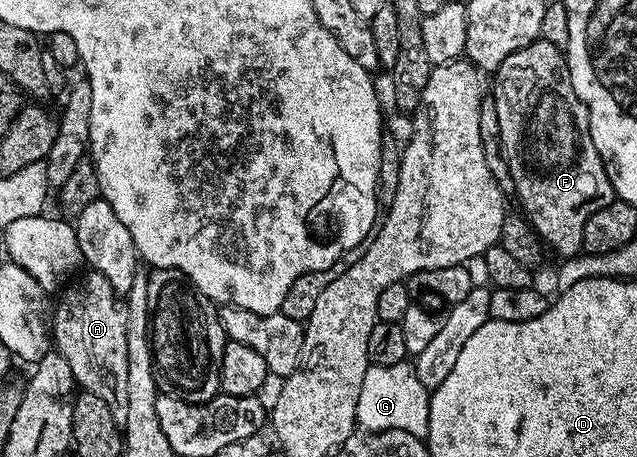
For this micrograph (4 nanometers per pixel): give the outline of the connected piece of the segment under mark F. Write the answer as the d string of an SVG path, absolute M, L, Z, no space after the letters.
M534 40L516 50L516 54L508 54L493 80L492 99L500 126L502 150L506 153L508 170L514 183L513 195L518 196L522 203L521 211L549 251L551 248L558 258L577 256L582 252L584 222L588 222L596 210L608 206L608 202L616 197L606 173L606 164L596 150L596 142L592 142L588 110L572 86L565 51L552 46L552 42L547 40Z

